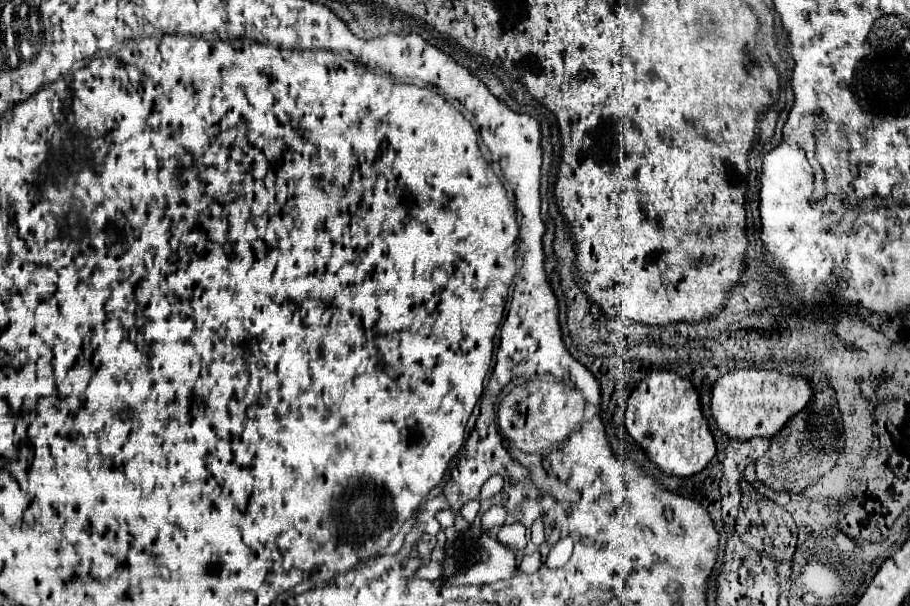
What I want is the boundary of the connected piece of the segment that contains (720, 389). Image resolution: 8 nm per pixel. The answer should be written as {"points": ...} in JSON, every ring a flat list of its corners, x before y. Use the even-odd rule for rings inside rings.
{"points":[[733,369,719,377,713,385,711,413,717,427,733,439,773,437,781,427,797,415,811,399,813,387,805,377,791,377,781,371,757,371,757,369]]}

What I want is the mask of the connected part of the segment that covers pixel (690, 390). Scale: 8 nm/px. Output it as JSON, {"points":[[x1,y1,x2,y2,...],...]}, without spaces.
{"points":[[649,369,627,399,625,427,649,459,667,475,691,477,717,455,717,443,701,411,699,393,687,377,667,369]]}

